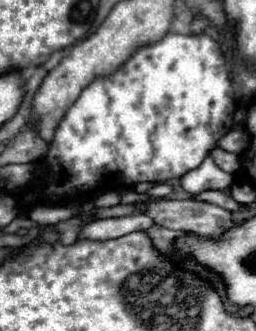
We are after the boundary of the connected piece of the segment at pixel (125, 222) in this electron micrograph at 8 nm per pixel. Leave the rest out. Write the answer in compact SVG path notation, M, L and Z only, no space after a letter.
M142 213L142 215L130 215L130 217L120 217L120 219L100 219L86 223L78 239L92 239L92 241L108 241L108 239L118 239L134 231L146 231L154 225L154 221Z

